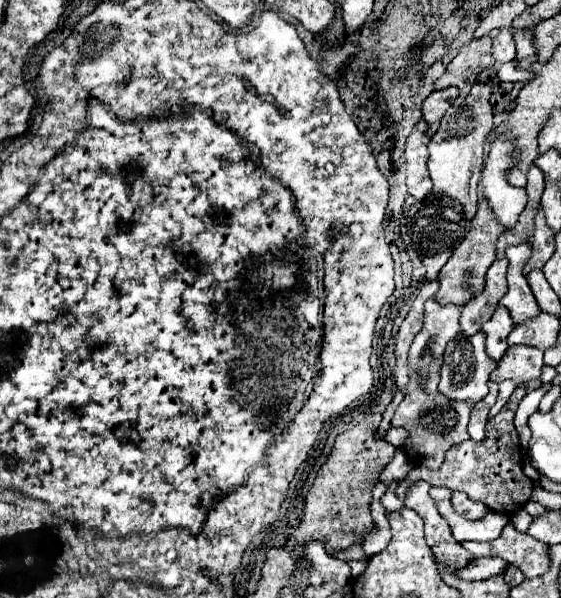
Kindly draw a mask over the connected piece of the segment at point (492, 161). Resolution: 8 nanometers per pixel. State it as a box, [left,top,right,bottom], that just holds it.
[481,139,527,227]

